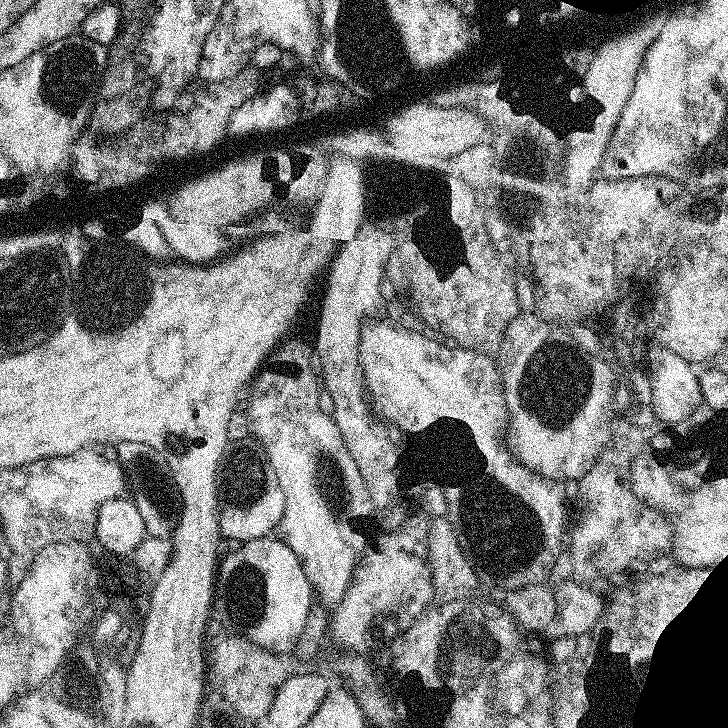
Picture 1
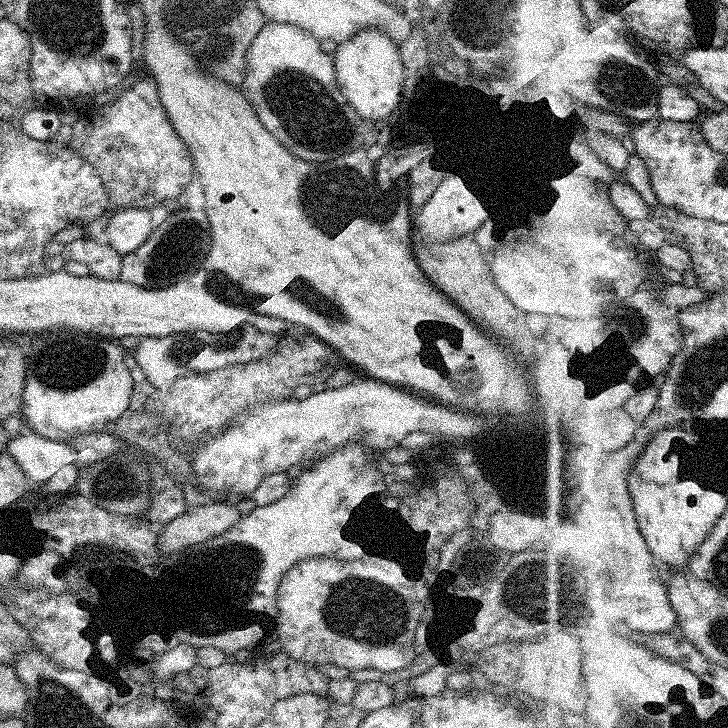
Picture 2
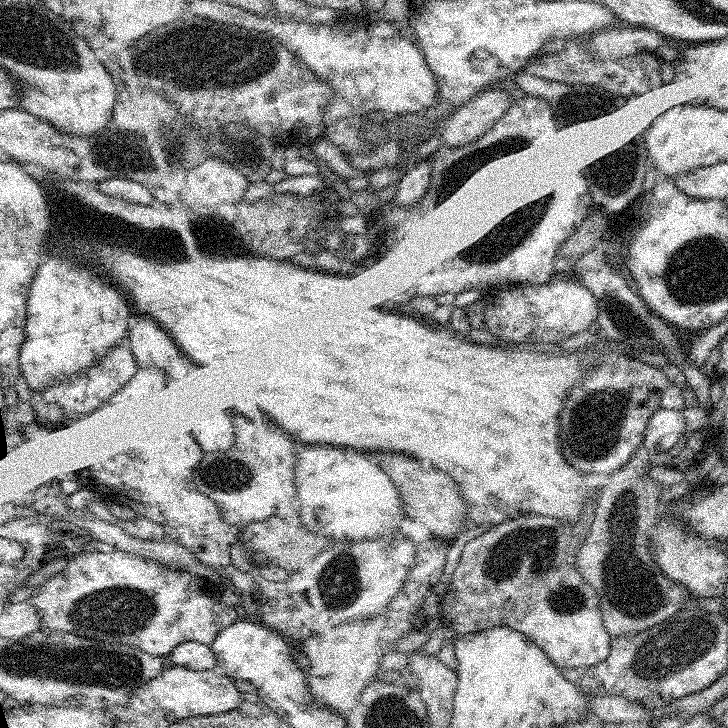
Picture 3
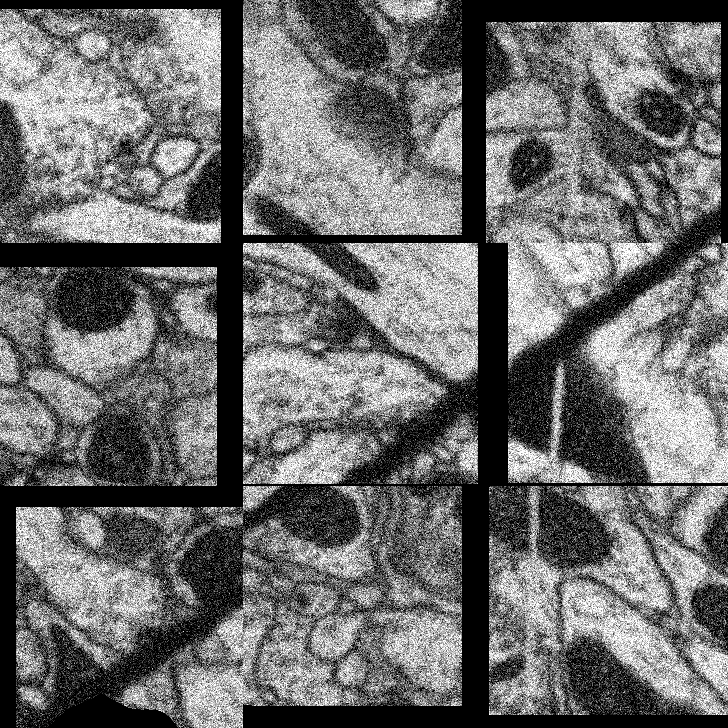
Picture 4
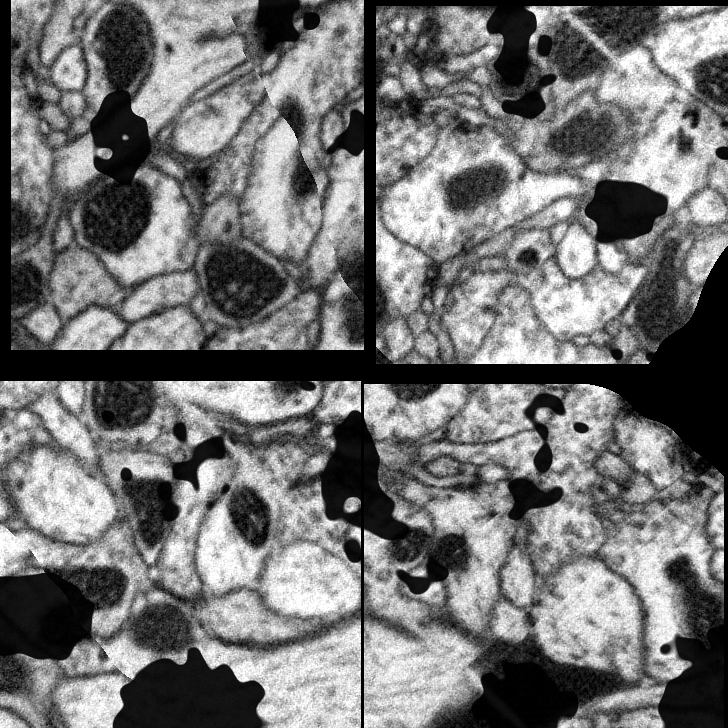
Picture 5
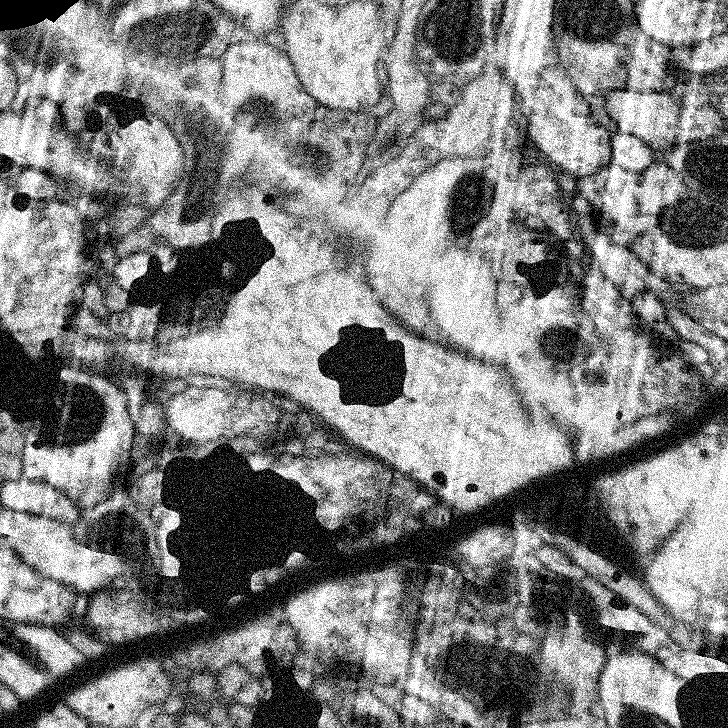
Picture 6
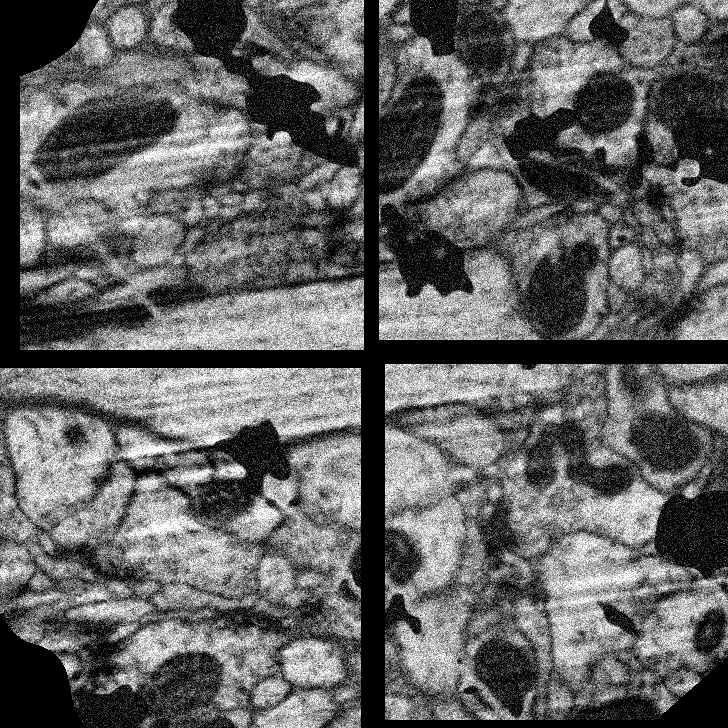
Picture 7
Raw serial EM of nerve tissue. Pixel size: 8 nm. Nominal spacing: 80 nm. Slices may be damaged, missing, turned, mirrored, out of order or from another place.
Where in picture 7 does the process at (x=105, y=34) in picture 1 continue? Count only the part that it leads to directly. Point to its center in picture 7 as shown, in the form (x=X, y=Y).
(x=269, y=692)

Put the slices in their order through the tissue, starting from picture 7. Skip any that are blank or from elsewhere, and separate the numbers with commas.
7, 3, 6, 5, 4, 2, 1

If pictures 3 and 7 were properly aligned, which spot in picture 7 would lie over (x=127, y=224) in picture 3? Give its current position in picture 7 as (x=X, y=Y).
(x=90, y=317)

